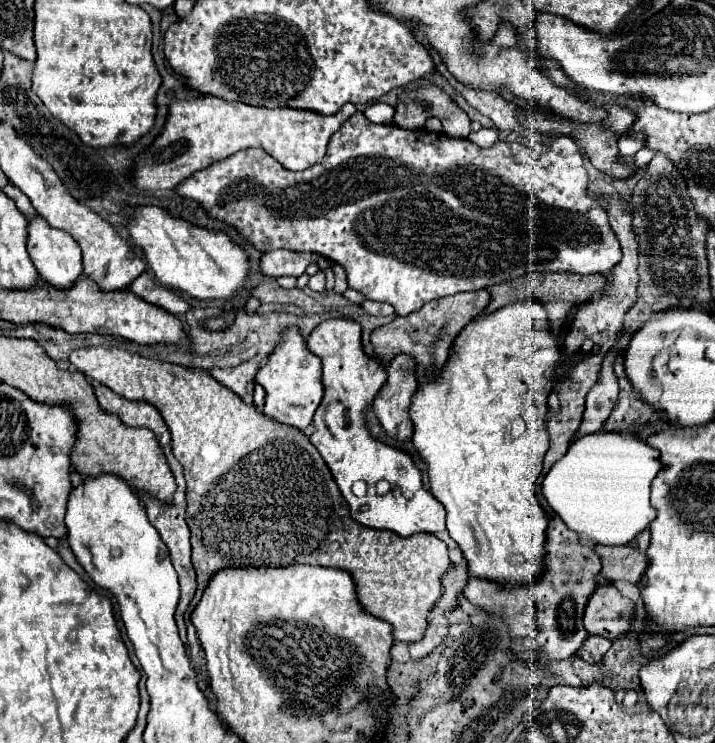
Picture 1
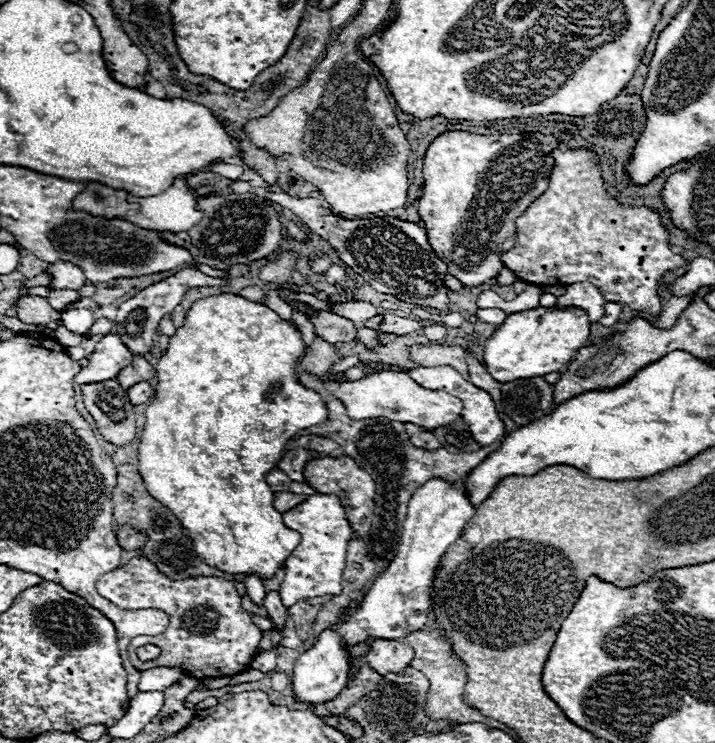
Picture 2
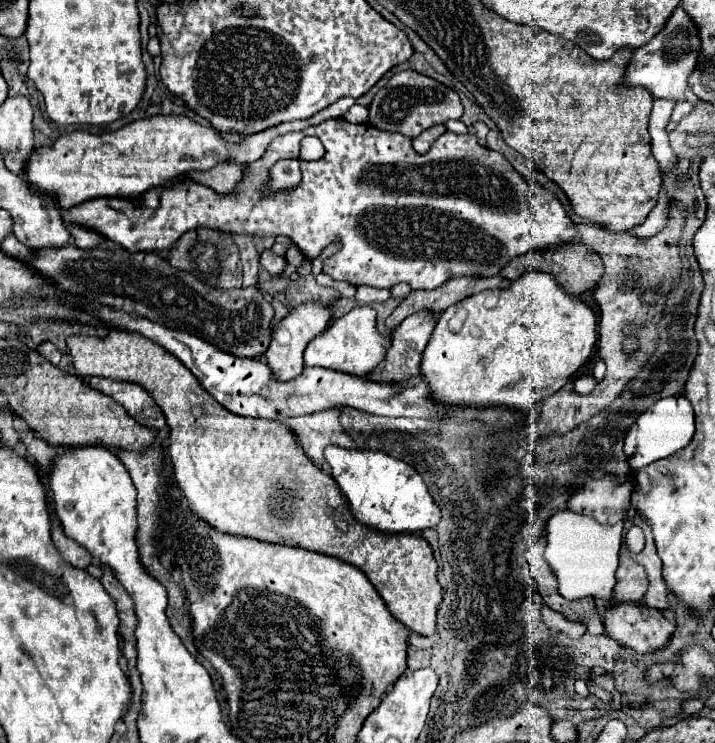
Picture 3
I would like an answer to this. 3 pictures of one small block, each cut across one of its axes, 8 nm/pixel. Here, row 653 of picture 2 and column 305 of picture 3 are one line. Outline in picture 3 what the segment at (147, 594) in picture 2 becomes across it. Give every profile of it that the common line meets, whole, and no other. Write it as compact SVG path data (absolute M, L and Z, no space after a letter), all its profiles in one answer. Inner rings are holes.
M332 118L332 120L324 120L320 122L318 126L310 126L310 128L304 128L300 132L292 132L292 134L284 134L284 136L278 136L264 152L264 156L256 162L248 162L244 164L244 174L242 174L242 180L238 182L236 190L232 194L218 194L218 192L212 192L212 188L192 180L192 178L182 178L182 180L176 180L176 184L172 186L156 186L156 188L150 188L148 192L144 192L138 200L132 200L132 198L96 198L96 200L88 200L84 204L78 204L74 208L70 208L64 216L66 222L70 224L84 224L88 228L94 228L96 232L108 236L108 240L124 246L128 252L138 252L138 250L144 250L144 252L152 252L152 250L168 250L184 232L188 230L196 230L196 228L210 228L210 230L220 230L220 232L228 232L228 234L242 234L242 236L258 236L258 238L276 238L280 234L288 236L298 248L300 252L308 258L308 260L314 260L320 256L322 248L328 246L330 242L334 242L336 238L342 240L342 250L330 258L324 260L322 264L322 270L326 274L330 274L334 280L344 280L344 282L350 282L354 286L374 286L374 288L392 288L400 282L406 282L410 284L412 290L434 290L434 288L440 288L442 284L446 284L450 278L460 278L460 276L478 276L478 278L490 278L490 276L498 276L502 272L502 268L508 266L508 262L514 258L514 256L522 256L522 254L528 254L530 250L546 250L546 248L554 248L554 246L560 246L560 244L572 244L576 240L580 240L580 234L576 232L576 224L568 218L568 214L564 212L564 206L560 204L560 200L544 186L536 186L536 184L530 184L520 172L516 172L512 168L512 164L500 154L500 152L494 152L486 146L482 146L478 142L478 138L474 134L454 134L454 132L444 132L434 144L432 148L426 152L426 154L418 154L414 152L412 144L410 144L410 138L408 136L402 136L402 134L396 134L396 132L384 132L380 128L372 128L370 124L352 124L344 118ZM304 136L316 136L322 140L324 144L324 156L320 160L314 160L314 162L300 162L300 168L302 168L302 180L296 188L292 190L282 190L282 192L270 192L270 168L284 160L284 158L294 158L300 154L300 142Z

